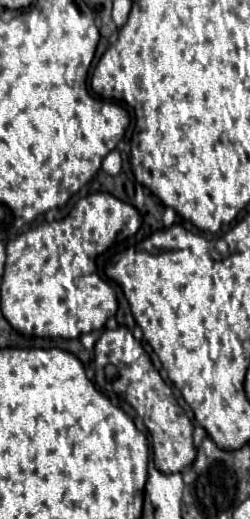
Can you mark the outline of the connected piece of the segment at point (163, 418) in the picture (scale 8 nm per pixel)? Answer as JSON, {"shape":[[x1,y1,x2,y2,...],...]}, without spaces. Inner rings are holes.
{"shape":[[119,325,113,330,104,330,94,346,94,372,96,372,96,386,104,392,114,392,122,396,136,412,142,416,144,426,152,436,154,446,154,464,160,472,174,474,182,472,188,464,196,458,196,448,192,444,192,422,186,412,178,406,172,390,162,380,162,376,152,370,150,356,136,340,132,332,125,326],[154,378,154,380,152,380]]}

